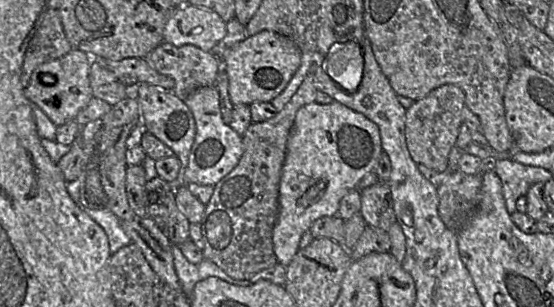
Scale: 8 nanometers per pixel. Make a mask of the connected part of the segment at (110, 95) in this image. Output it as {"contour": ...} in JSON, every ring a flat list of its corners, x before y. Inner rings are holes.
{"contour":[[99,59,92,61,89,79,93,97,104,100,111,106,132,95,132,89,128,88,112,72,104,68,99,63]]}

